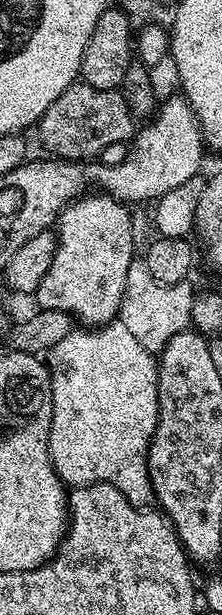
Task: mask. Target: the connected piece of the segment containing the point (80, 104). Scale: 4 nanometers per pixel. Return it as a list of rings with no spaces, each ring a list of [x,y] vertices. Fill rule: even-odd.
[[[85,82],[70,84],[68,90],[64,90],[64,94],[60,94],[52,106],[48,106],[36,125],[36,133],[51,157],[79,162],[90,162],[101,157],[102,151],[116,142],[133,140],[135,131],[136,117],[121,91],[112,88],[100,90]]]

